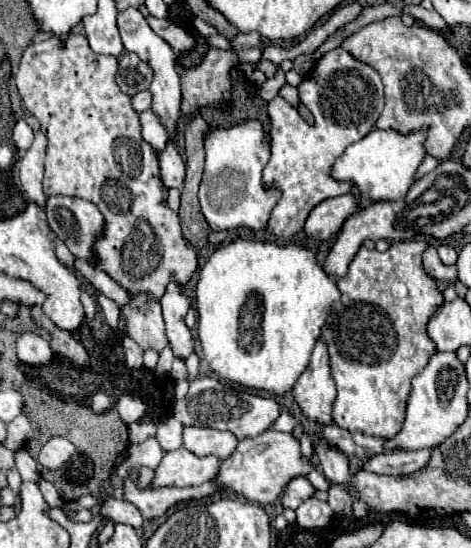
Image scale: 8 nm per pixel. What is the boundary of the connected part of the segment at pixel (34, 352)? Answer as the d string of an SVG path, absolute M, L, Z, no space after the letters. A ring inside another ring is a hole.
M33 331L19 333L17 337L17 357L29 365L43 365L53 359L51 343Z

